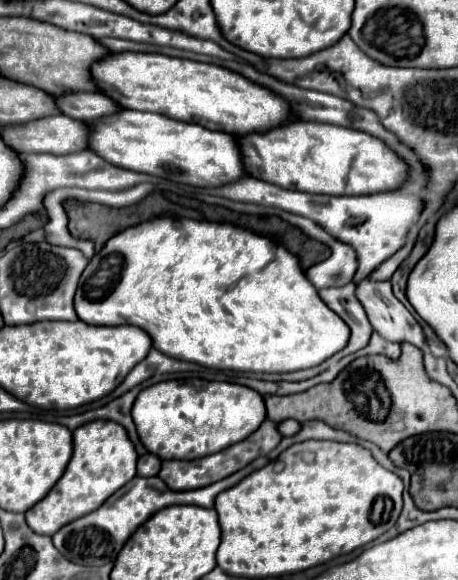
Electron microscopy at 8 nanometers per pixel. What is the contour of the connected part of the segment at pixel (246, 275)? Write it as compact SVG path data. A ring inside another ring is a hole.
M157 218L149 222L141 222L137 226L131 226L119 234L115 234L101 252L97 252L85 272L81 274L81 282L75 294L75 310L79 318L87 324L103 324L103 326L119 326L119 324L133 324L143 328L151 340L153 348L159 352L179 358L179 360L189 360L197 362L209 368L231 368L231 370L251 370L251 372L297 372L305 368L319 366L349 342L349 326L329 310L321 302L321 296L317 288L305 278L305 272L299 268L299 260L295 254L291 254L285 246L259 236L255 232L249 232L245 228L237 228L231 224L217 224L217 222L199 222L199 220L189 220L189 218Z

